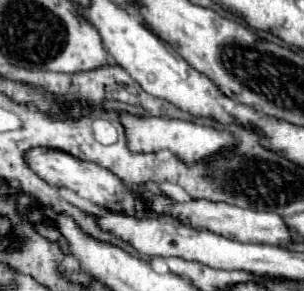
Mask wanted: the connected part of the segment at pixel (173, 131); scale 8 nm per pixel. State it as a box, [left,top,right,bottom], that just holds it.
[120,113,236,163]

